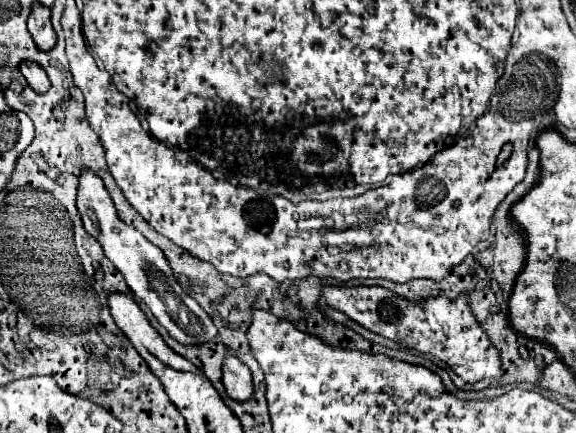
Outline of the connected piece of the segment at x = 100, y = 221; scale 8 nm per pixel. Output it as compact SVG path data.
M81 169L81 173L79 173L77 209L81 213L87 233L91 233L101 243L105 255L121 271L129 289L149 305L149 309L153 311L157 321L167 329L167 333L173 339L177 339L183 345L201 345L201 343L207 343L209 339L217 337L217 327L213 325L211 317L177 283L163 251L159 247L155 247L153 243L149 243L135 227L123 223L117 217L115 205L109 197L101 177L91 173L89 169Z

